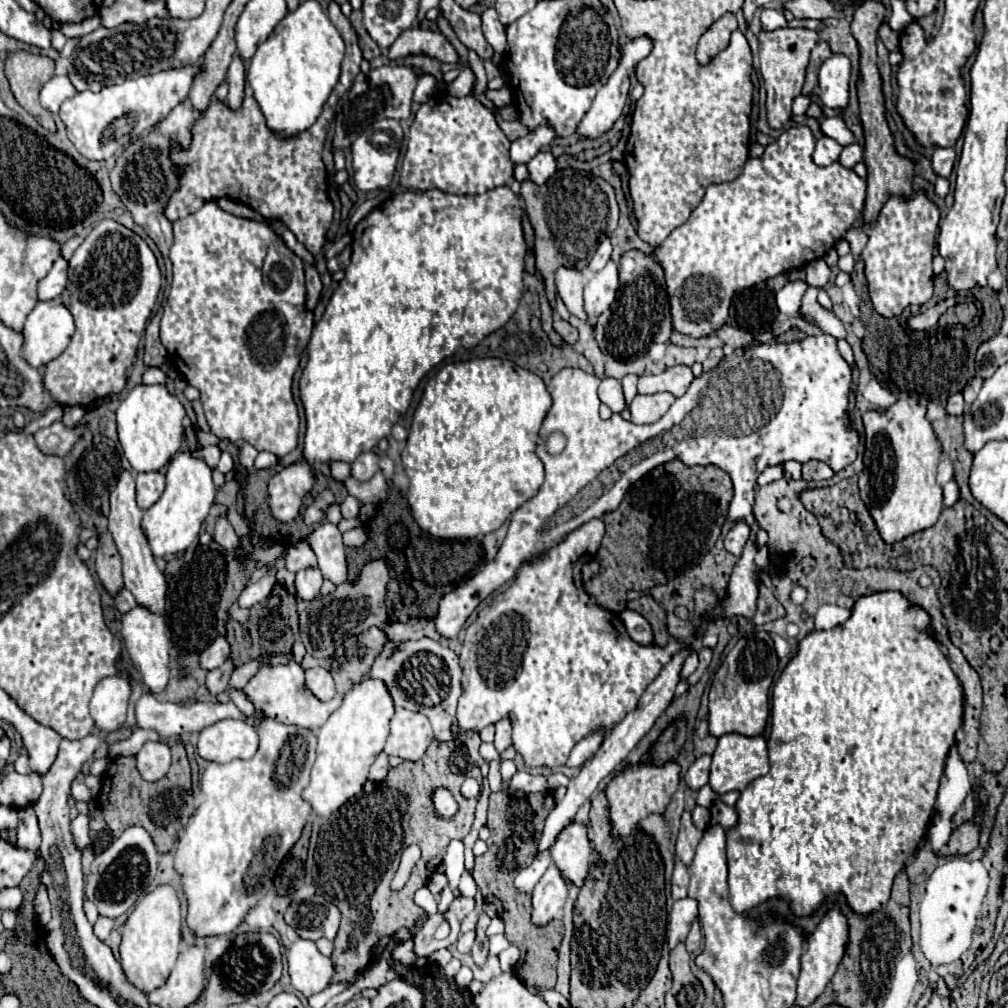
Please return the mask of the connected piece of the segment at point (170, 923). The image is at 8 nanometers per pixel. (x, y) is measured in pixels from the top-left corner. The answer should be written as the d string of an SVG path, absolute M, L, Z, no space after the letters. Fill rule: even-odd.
M159 884L153 892L145 894L137 900L135 910L129 914L125 928L123 928L123 940L119 946L121 954L121 966L141 992L151 992L165 984L171 968L175 966L181 944L181 906L179 898L175 894L175 888L171 884Z

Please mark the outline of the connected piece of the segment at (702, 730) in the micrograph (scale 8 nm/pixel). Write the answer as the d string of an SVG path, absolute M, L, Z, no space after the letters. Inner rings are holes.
M705 720L697 728L697 732L693 736L693 744L695 744L695 756L697 758L705 756L705 754L713 754L715 746L717 746L717 738L707 732L707 722Z

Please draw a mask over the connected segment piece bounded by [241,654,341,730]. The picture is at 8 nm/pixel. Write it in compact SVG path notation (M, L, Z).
M289 654L289 662L285 664L273 664L273 662L261 662L257 674L245 684L241 690L257 710L261 710L265 716L283 722L283 724L295 724L301 728L319 728L327 722L331 712L339 708L341 700L335 698L331 702L321 702L315 698L315 694L307 688L305 680L301 680L301 666L297 664L295 656Z

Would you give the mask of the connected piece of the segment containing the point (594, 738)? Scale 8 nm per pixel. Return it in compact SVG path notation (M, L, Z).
M597 728L593 734L585 736L571 752L569 760L567 760L567 766L583 766L597 750L599 750L599 744L603 742L603 736L605 736L605 728Z

